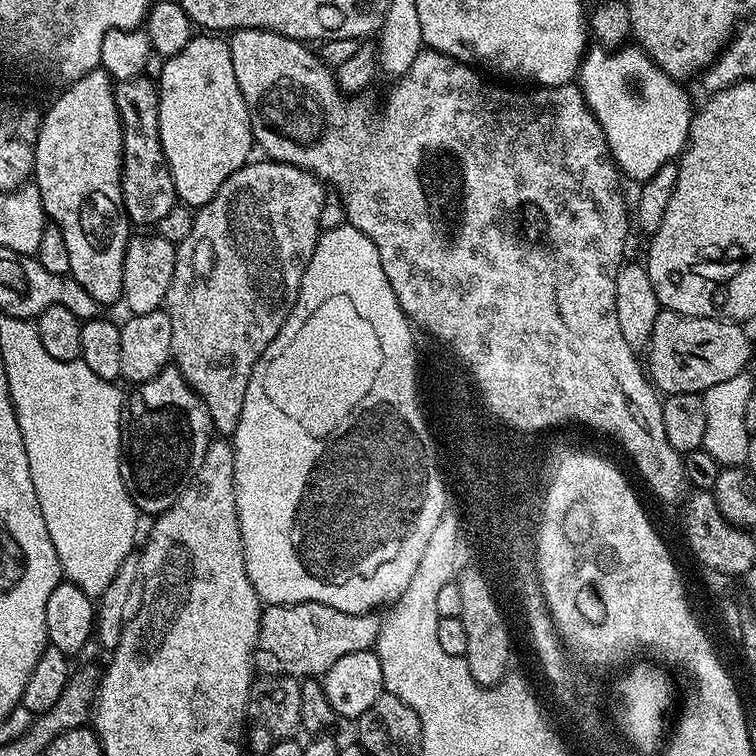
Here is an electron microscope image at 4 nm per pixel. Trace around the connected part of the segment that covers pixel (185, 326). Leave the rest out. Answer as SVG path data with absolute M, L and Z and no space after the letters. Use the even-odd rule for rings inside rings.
M260 158L260 161L244 164L222 186L218 186L218 194L210 198L201 208L195 209L194 226L190 226L190 234L181 244L176 245L176 261L174 262L174 278L170 278L170 290L166 294L164 304L170 318L171 325L171 363L179 372L184 375L186 382L202 398L206 410L212 419L212 427L221 437L231 437L238 426L238 418L242 414L242 398L246 398L246 386L250 382L250 374L262 358L266 346L274 342L278 330L286 322L286 318L292 312L292 307L296 305L296 299L302 286L302 278L306 274L306 266L310 258L316 253L316 242L320 238L322 225L320 225L320 211L324 208L324 192L326 185L323 180L319 180L314 174L302 170L293 164L279 164L276 160Z

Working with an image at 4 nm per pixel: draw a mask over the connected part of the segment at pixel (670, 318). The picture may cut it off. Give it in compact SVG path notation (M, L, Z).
M661 310L654 322L653 334L646 347L648 379L661 393L673 396L687 392L701 394L726 378L745 371L752 356L752 344L739 323L730 320L711 320L705 316L679 316Z

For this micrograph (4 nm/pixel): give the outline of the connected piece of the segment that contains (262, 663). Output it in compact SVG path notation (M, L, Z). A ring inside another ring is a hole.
M302 602L301 604L270 604L267 605L260 613L260 633L256 639L256 651L254 653L254 664L257 669L261 668L264 676L295 676L297 678L320 678L326 670L330 670L330 666L334 666L334 662L338 662L338 658L343 658L346 654L354 654L358 650L369 650L375 645L378 634L380 633L381 617L376 612L363 612L361 616L358 614L346 614L342 610L334 610L334 606L326 606L322 602Z

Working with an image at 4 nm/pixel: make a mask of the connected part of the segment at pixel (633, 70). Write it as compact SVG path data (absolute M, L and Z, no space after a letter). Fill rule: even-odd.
M592 46L584 53L578 73L578 87L588 103L588 109L598 118L602 134L606 134L613 162L625 177L635 182L649 180L662 166L673 163L688 145L688 135L694 115L694 104L683 83L667 76L639 46L621 46L615 50Z

